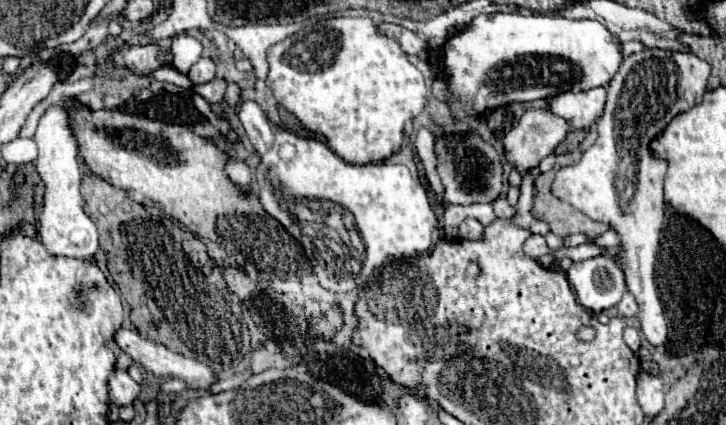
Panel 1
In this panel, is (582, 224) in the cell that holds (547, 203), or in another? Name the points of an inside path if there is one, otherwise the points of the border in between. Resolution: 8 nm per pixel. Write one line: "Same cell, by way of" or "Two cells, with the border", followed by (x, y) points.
Same cell, by way of (565, 216)

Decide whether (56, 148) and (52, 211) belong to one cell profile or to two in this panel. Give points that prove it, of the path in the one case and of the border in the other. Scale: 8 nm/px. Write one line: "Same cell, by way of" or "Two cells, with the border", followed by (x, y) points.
Same cell, by way of (63, 181)

